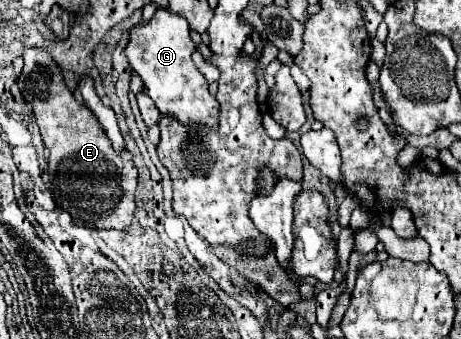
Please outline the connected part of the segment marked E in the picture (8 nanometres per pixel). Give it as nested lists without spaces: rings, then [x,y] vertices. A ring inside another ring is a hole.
[[[28,48],[24,52],[24,70],[18,78],[18,88],[22,90],[24,100],[28,100],[32,104],[44,146],[50,150],[48,190],[52,192],[52,198],[58,204],[58,208],[68,212],[76,222],[84,222],[96,230],[112,230],[112,228],[124,230],[124,228],[128,228],[134,218],[134,208],[136,208],[134,192],[136,192],[136,178],[138,178],[138,172],[132,164],[130,152],[124,150],[124,156],[116,156],[110,140],[106,138],[104,130],[100,128],[100,122],[96,120],[96,116],[84,104],[80,104],[74,98],[74,94],[66,88],[66,84],[60,76],[60,68],[44,50]]]

